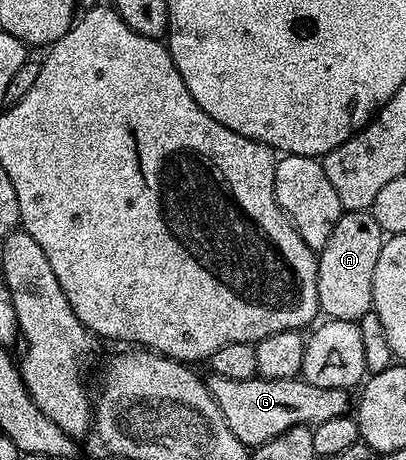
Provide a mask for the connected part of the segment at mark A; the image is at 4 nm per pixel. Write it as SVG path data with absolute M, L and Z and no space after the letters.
M366 210L346 211L337 220L333 236L329 236L325 248L317 254L317 300L324 319L358 322L361 316L372 313L373 268L377 268L377 256L381 256L384 241L382 228Z

